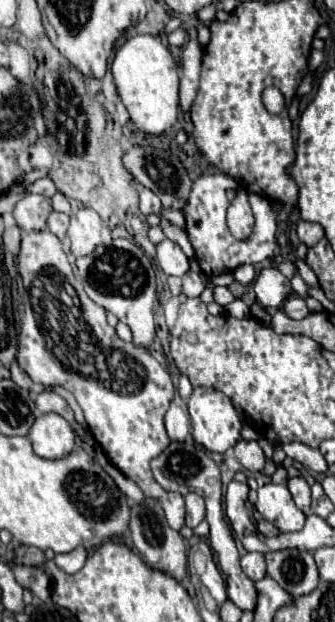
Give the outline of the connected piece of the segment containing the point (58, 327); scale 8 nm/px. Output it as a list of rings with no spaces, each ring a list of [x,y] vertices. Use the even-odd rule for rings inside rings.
[[[50,230],[30,232],[22,236],[22,250],[18,254],[18,272],[26,288],[24,320],[20,324],[18,354],[16,354],[20,368],[34,382],[46,386],[46,390],[62,386],[76,396],[84,412],[86,424],[96,442],[100,444],[102,452],[106,454],[108,462],[116,466],[122,474],[126,474],[130,480],[134,480],[144,490],[146,496],[160,500],[160,506],[166,514],[170,528],[180,530],[184,526],[184,498],[180,494],[166,492],[160,484],[156,484],[150,470],[150,460],[170,444],[164,430],[164,414],[174,396],[170,374],[150,356],[148,350],[122,342],[118,338],[116,330],[106,322],[106,310],[96,302],[92,302],[86,296],[80,280],[74,278],[68,256],[64,254],[60,240],[54,234],[50,234]]]

